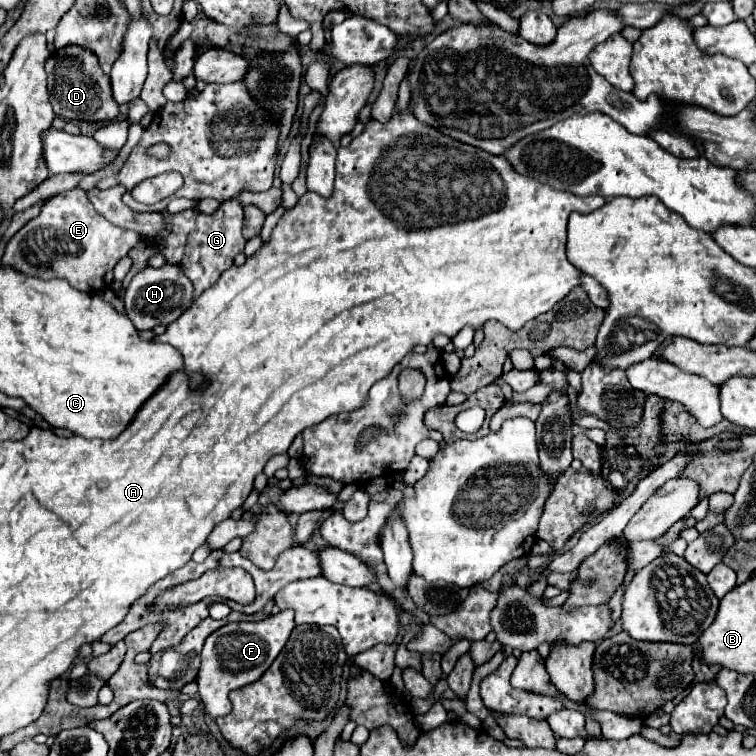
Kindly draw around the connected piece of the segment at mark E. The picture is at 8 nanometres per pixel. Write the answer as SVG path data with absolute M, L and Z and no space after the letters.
M75 187L45 201L41 213L31 219L21 231L17 231L17 235L13 235L13 239L7 243L1 265L13 267L15 271L21 271L27 277L65 279L79 291L101 291L113 281L113 267L121 257L125 257L133 249L133 243L139 243L139 235L135 235L135 231L113 227L107 219L101 219L101 215L93 211L87 193Z

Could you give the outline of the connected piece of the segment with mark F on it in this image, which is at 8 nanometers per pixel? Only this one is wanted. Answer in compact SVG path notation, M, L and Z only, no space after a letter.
M287 609L257 623L227 623L221 629L213 631L205 641L201 653L201 667L197 675L203 713L213 719L229 715L231 713L229 693L233 689L241 689L257 681L281 653L293 629L295 629L293 611Z

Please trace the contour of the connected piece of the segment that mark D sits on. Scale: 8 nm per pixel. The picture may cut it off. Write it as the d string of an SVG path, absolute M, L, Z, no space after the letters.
M67 47L65 51L49 57L45 71L53 109L65 121L99 123L113 121L119 115L119 107L113 103L113 95L109 91L109 77L101 71L97 55L89 55L89 51L81 47Z

